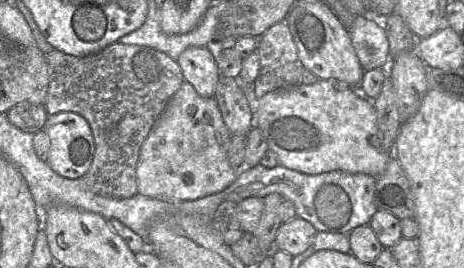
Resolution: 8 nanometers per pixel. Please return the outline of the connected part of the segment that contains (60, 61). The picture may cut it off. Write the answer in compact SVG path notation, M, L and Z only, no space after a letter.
M119 42L84 57L53 49L46 54L46 60L49 73L47 114L78 113L87 120L92 131L95 153L88 172L80 177L84 187L104 197L134 196L140 147L184 81L177 61L151 47Z

